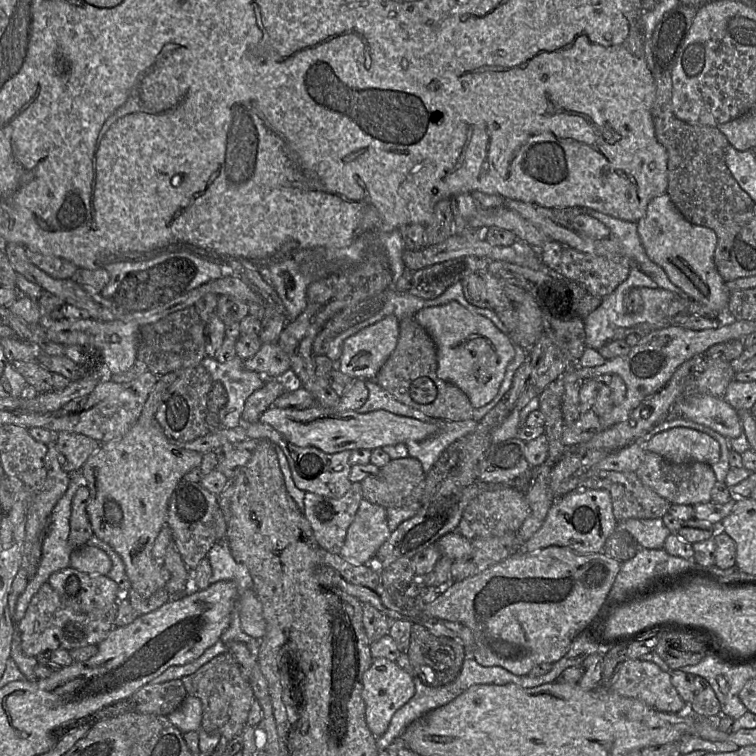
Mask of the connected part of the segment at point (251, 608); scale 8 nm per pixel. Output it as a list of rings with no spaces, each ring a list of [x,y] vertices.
[[[253,589],[240,596],[239,613],[242,630],[247,635],[261,640],[266,634],[266,621],[262,605]]]

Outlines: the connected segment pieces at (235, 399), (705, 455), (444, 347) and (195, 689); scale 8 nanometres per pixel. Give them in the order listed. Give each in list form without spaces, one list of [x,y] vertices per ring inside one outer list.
[[[205,357],[201,363],[214,382],[221,382],[227,392],[226,405],[219,411],[221,427],[235,428],[242,423],[242,413],[247,399],[262,388],[267,378],[244,367],[244,360],[236,357],[220,363],[216,358]]]
[[[674,427],[654,435],[644,443],[644,451],[656,453],[673,463],[702,462],[714,465],[721,450],[716,439],[684,427]]]
[[[455,301],[423,308],[414,318],[437,346],[437,376],[459,387],[474,409],[491,402],[515,355],[509,336],[501,332],[488,318],[470,312]]]
[[[228,651],[217,655],[195,673],[182,677],[180,680],[187,695],[200,699],[202,703],[201,727],[207,733],[219,733],[230,741],[242,734],[255,697],[248,678],[243,676]]]

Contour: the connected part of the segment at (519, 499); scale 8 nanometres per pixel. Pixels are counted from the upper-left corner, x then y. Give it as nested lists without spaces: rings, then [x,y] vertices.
[[[499,487],[484,491],[465,508],[463,518],[469,523],[476,537],[502,536],[508,531],[517,531],[529,515],[529,506],[524,491],[513,487]]]

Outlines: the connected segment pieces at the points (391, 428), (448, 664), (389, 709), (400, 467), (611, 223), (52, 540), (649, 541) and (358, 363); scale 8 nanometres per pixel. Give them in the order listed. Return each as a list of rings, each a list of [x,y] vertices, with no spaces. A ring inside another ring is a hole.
[[[272,406],[261,414],[259,420],[271,425],[296,446],[315,447],[328,454],[359,449],[374,450],[399,443],[406,444],[410,440],[422,441],[435,435],[439,430],[434,422],[423,422],[387,410],[359,413],[352,410],[337,411],[335,408],[322,406],[312,406],[304,410]]]
[[[418,623],[412,625],[410,645],[406,653],[417,676],[431,687],[453,682],[467,655],[457,640],[437,636]]]
[[[386,658],[373,659],[371,666],[363,675],[362,698],[365,703],[366,723],[376,738],[382,736],[389,728],[393,715],[415,694],[413,677],[394,661]]]
[[[416,458],[391,459],[378,474],[361,481],[363,499],[386,509],[419,506],[425,475]]]
[[[590,208],[582,209],[583,213],[598,219],[610,229],[610,236],[619,240],[632,264],[649,276],[659,288],[683,294],[680,288],[669,280],[663,268],[659,268],[649,259],[642,246],[635,222],[618,219]]]
[[[81,473],[71,474],[71,479],[67,491],[65,494],[58,500],[54,506],[51,515],[49,517],[49,524],[47,524],[47,529],[45,529],[45,534],[42,542],[42,556],[39,563],[37,572],[35,576],[29,580],[24,592],[20,595],[15,613],[12,616],[12,619],[15,619],[17,622],[20,621],[28,608],[28,605],[32,597],[37,593],[40,587],[48,582],[49,577],[57,571],[63,570],[70,567],[71,554],[73,548],[69,544],[69,534],[70,534],[70,518],[72,512],[72,500],[78,488],[81,485],[85,484],[85,479]]]
[[[629,518],[616,523],[616,529],[625,530],[632,535],[639,548],[661,549],[666,537],[671,533],[661,518]]]
[[[394,315],[384,317],[345,340],[338,370],[353,379],[375,380],[379,370],[394,351],[398,339],[399,320]]]

